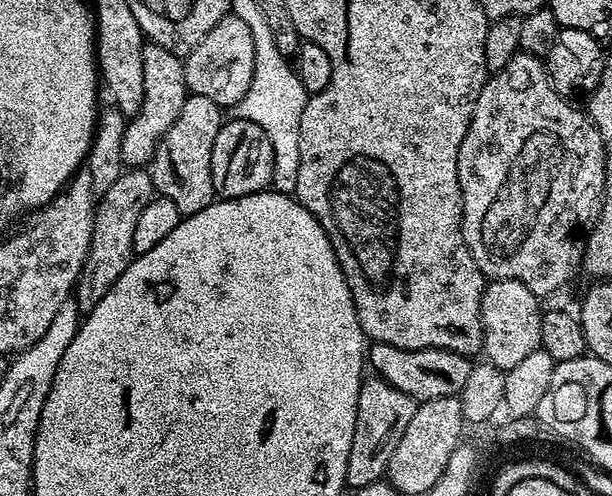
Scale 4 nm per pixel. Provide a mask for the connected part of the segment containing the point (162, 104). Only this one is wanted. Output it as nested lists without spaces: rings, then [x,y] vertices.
[[[147,42],[142,46],[144,68],[144,103],[140,112],[129,118],[124,133],[123,162],[130,167],[142,167],[153,159],[159,140],[168,131],[176,117],[180,115],[188,94],[186,85],[185,62],[181,56],[172,54],[155,43]]]

